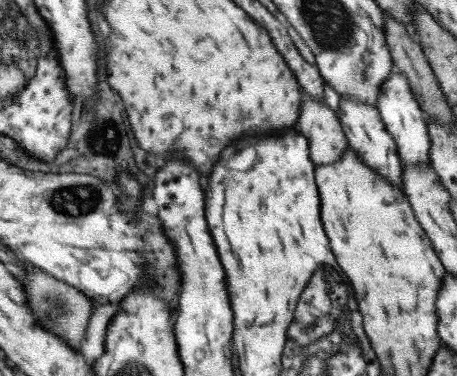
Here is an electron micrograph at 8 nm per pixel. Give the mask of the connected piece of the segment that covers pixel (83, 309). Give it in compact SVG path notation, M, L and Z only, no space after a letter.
M27 264L27 283L24 284L25 294L28 297L28 306L32 309L33 317L43 328L49 328L51 332L57 332L57 336L63 336L76 350L81 352L83 340L89 330L89 322L95 312L93 299L88 297L81 289L67 284L64 280L40 270L39 267Z

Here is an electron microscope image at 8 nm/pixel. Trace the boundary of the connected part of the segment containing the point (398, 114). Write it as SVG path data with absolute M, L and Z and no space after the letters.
M395 69L389 71L387 79L379 87L375 106L385 130L395 141L395 151L397 151L400 163L405 165L425 163L429 165L427 122L425 122L423 111L419 108L419 104L415 101L411 89L409 89L405 75Z

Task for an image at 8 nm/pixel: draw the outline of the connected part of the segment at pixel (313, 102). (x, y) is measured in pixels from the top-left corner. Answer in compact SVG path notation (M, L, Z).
M301 90L299 126L297 130L308 139L314 165L331 163L348 146L335 112L324 101Z

